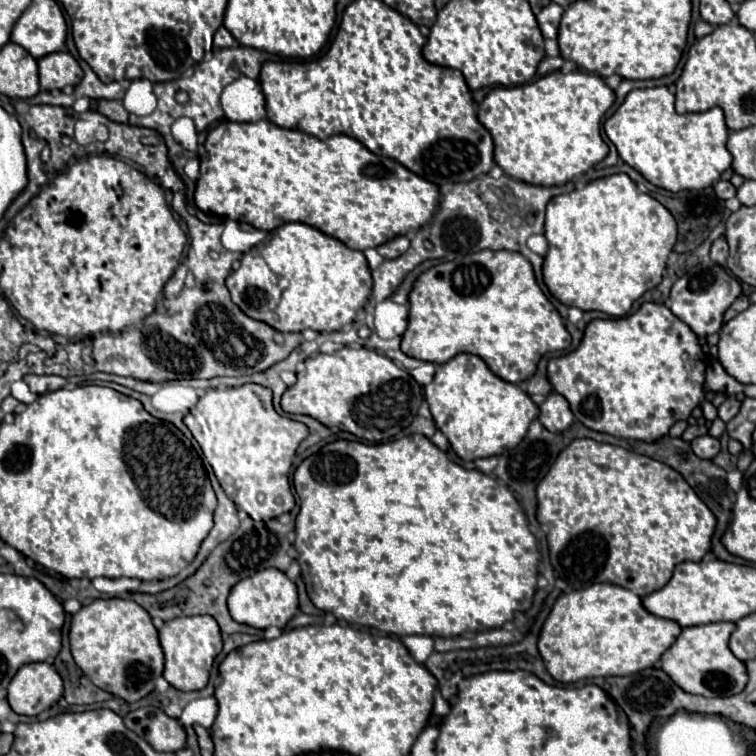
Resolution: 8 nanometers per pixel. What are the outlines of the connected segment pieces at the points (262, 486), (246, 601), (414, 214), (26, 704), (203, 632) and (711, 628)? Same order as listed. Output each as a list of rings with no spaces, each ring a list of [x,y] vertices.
[[[242,384],[228,390],[206,390],[196,402],[196,406],[184,416],[184,424],[200,444],[222,490],[252,520],[266,522],[294,508],[294,496],[290,492],[288,472],[298,444],[308,436],[308,428],[302,422],[280,416],[272,406],[272,392],[266,386]]]
[[[266,568],[260,570],[244,580],[240,580],[234,588],[232,594],[228,596],[228,610],[230,616],[240,622],[240,624],[248,624],[252,628],[268,628],[268,626],[276,626],[276,628],[284,628],[288,624],[288,620],[296,614],[298,610],[298,594],[296,594],[296,586],[292,580],[286,578],[284,572],[276,570],[276,568]]]
[[[266,118],[250,124],[224,120],[210,130],[202,146],[200,178],[194,190],[196,206],[206,214],[224,216],[266,232],[286,222],[304,222],[344,242],[352,250],[376,248],[394,236],[424,226],[434,216],[438,198],[438,186],[416,176],[396,160],[372,154],[350,136],[338,134],[328,140],[318,140],[304,130],[280,128]]]
[[[48,662],[24,664],[8,686],[8,704],[16,714],[36,716],[62,696],[62,678]]]
[[[212,616],[174,618],[170,622],[164,622],[164,626],[158,630],[158,636],[160,636],[160,646],[166,658],[162,676],[168,680],[168,684],[184,692],[202,690],[208,684],[208,674],[216,656],[222,652],[218,622]]]
[[[716,622],[682,628],[676,642],[662,654],[662,670],[688,694],[700,696],[734,696],[744,690],[748,674],[744,662],[740,662],[728,648],[728,638],[734,630],[732,622]]]

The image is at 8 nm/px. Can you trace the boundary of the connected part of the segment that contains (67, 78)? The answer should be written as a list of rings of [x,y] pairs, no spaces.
[[[54,52],[54,54],[40,58],[38,68],[40,68],[40,88],[42,90],[54,90],[54,88],[62,90],[68,84],[76,86],[82,78],[82,68],[66,52]]]

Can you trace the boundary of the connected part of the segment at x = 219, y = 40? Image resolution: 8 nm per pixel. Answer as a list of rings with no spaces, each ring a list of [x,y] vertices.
[[[220,26],[220,28],[216,30],[216,34],[214,34],[214,44],[216,44],[218,48],[230,48],[230,46],[236,44],[236,40],[234,40],[234,36],[232,36],[224,26]]]

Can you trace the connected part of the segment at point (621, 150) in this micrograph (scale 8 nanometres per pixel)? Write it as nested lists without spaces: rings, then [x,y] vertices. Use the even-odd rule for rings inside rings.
[[[666,86],[632,90],[622,102],[622,106],[604,122],[604,132],[610,138],[610,142],[616,146],[620,158],[628,166],[638,170],[650,184],[670,192],[708,188],[720,178],[720,174],[726,168],[730,168],[730,162],[732,162],[732,156],[726,150],[728,128],[724,124],[722,110],[712,108],[698,114],[678,114],[674,110],[674,96],[668,92]]]

